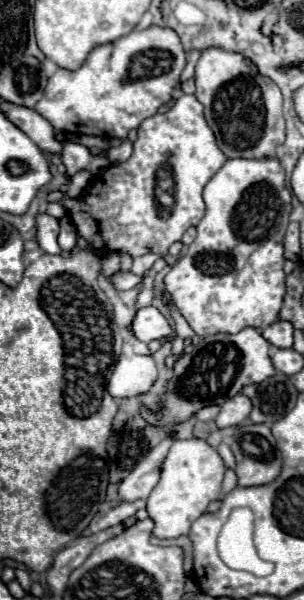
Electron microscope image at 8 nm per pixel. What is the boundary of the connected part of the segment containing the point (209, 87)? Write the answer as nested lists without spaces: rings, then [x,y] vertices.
[[[208,48],[200,54],[196,66],[196,98],[204,106],[204,116],[212,128],[218,148],[226,158],[276,158],[276,148],[284,144],[284,116],[282,116],[282,94],[280,88],[266,76],[258,74],[256,66],[242,54],[226,52],[220,48]]]

